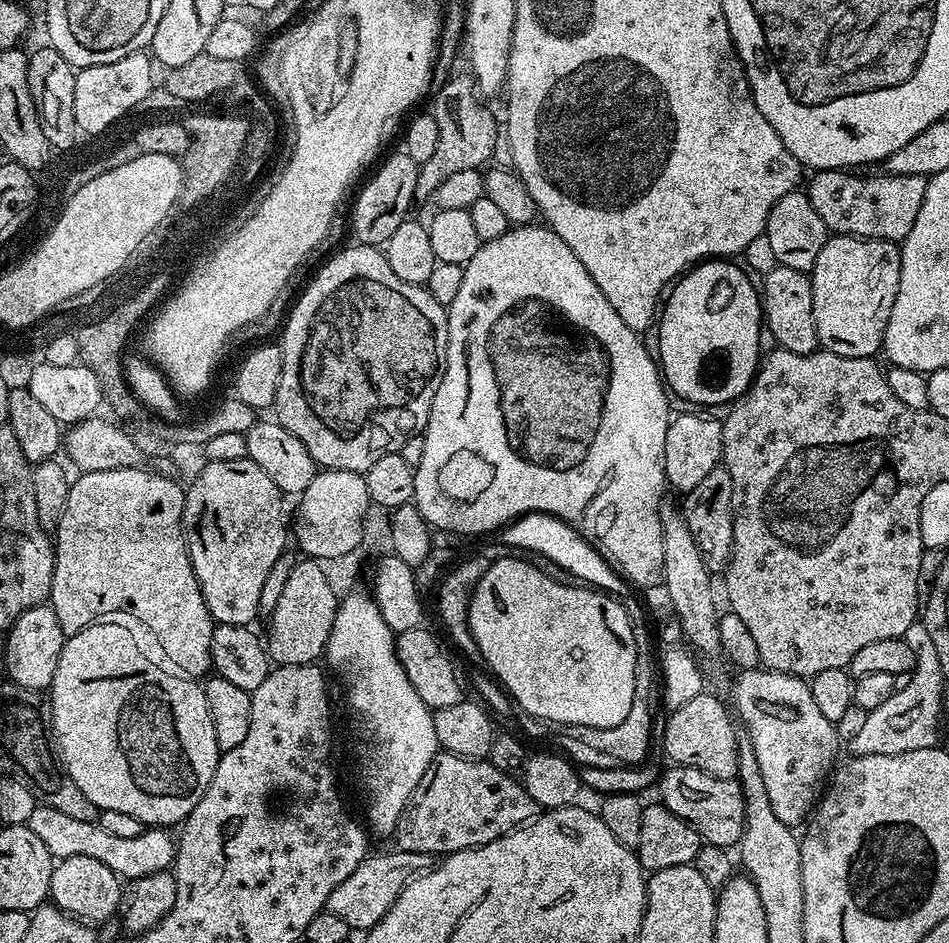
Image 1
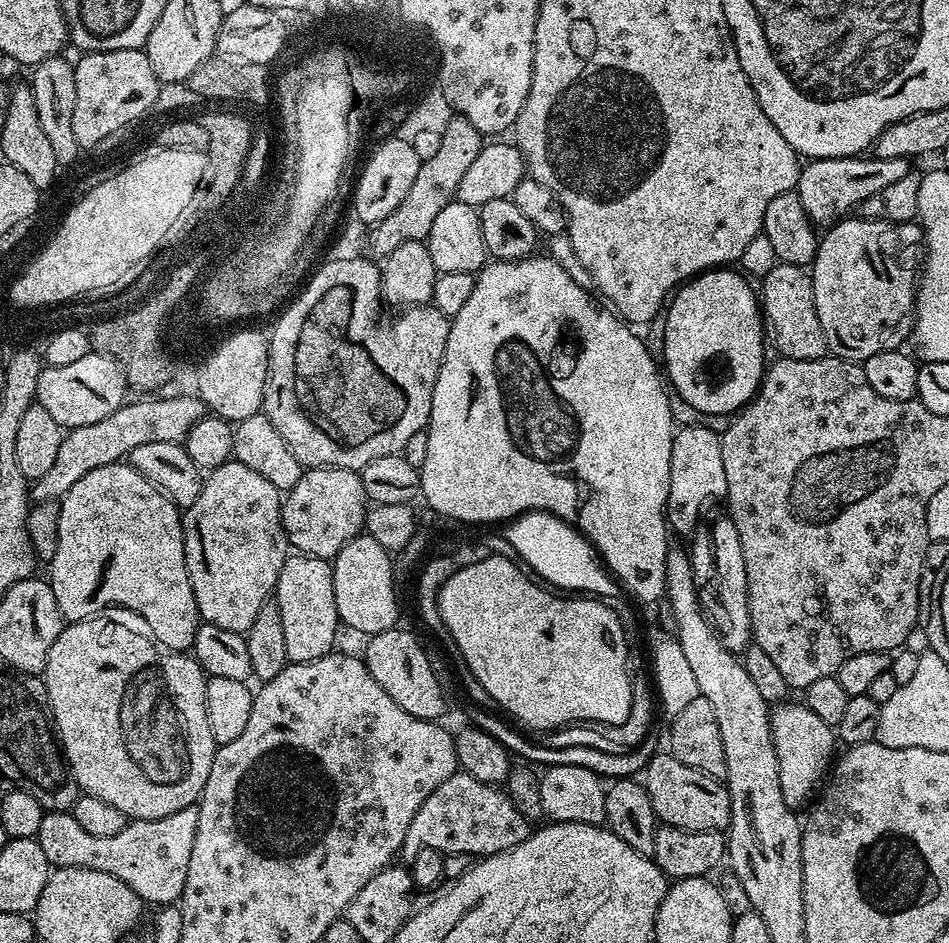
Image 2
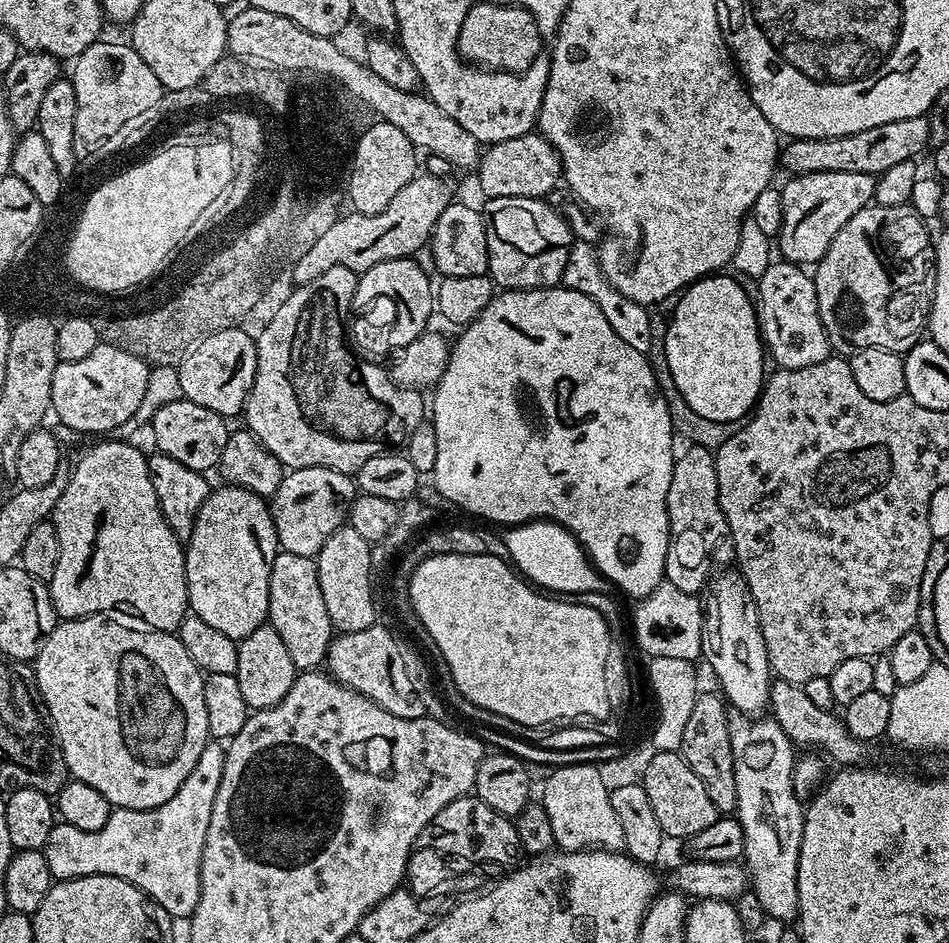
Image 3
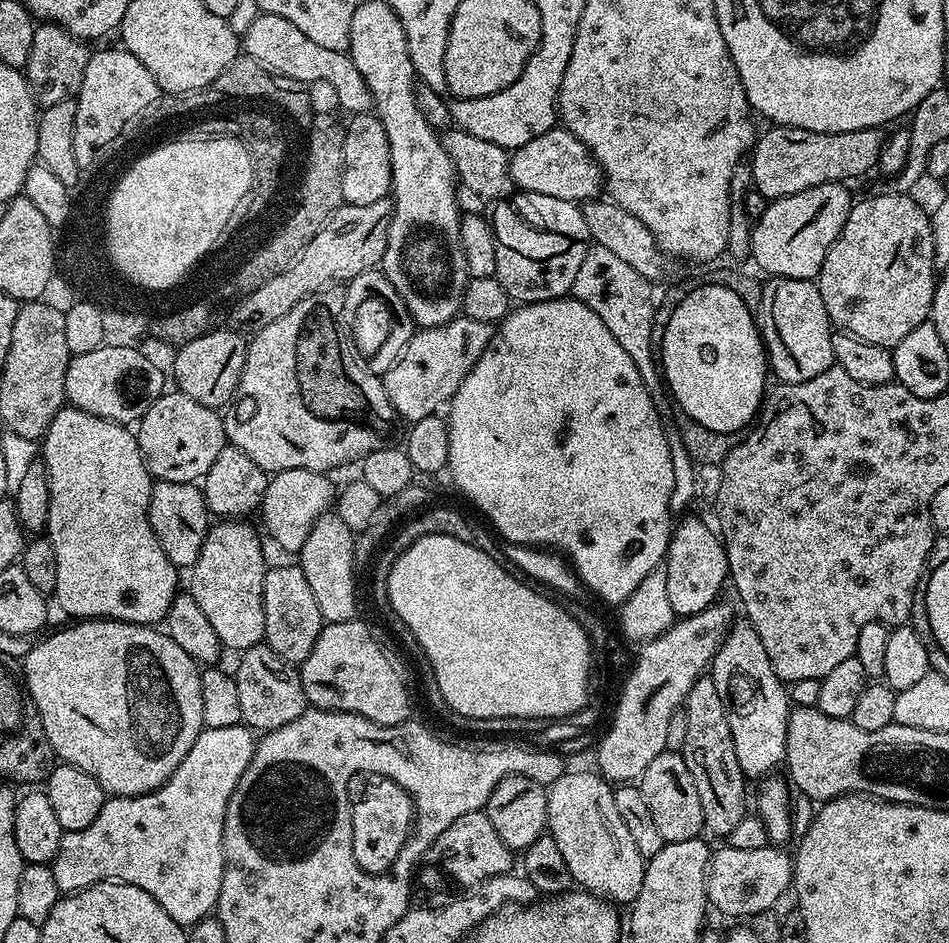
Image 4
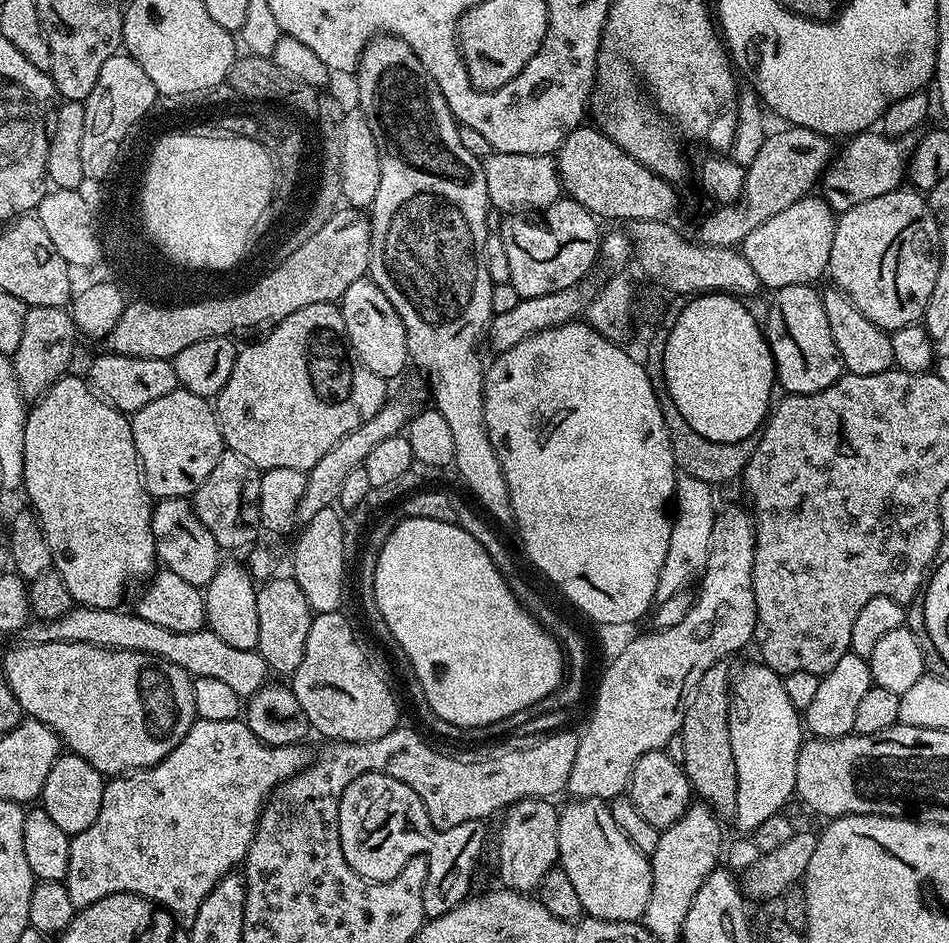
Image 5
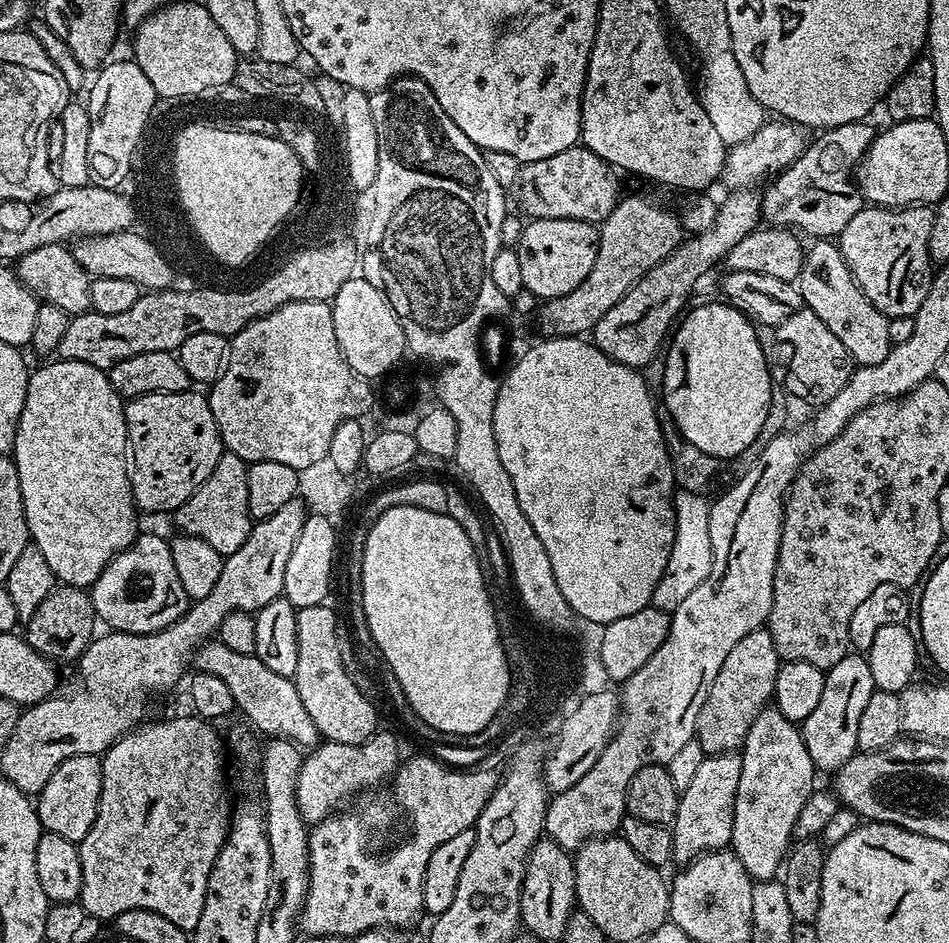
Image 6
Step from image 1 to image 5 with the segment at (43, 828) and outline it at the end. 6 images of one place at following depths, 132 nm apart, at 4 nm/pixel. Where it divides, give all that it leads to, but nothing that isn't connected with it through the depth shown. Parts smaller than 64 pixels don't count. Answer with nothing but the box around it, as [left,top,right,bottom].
[66,718,314,926]

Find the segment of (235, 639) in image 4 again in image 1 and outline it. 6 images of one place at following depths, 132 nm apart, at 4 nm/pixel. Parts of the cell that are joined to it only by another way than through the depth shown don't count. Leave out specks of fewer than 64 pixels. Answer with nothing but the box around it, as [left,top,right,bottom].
[184,458,290,625]

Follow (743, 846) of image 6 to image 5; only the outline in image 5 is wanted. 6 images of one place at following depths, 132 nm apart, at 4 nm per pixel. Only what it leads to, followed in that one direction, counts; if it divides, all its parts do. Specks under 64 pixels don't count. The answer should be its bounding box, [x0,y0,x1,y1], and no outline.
[728,662,806,834]

